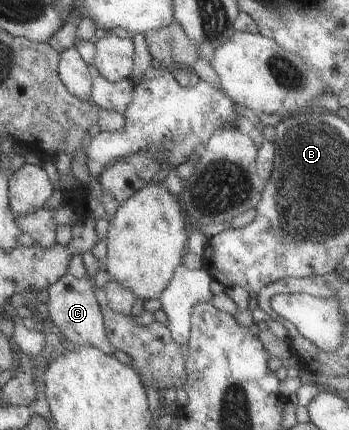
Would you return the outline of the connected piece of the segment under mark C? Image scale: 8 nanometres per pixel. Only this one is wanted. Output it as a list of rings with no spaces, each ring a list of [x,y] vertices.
[[[65,274],[47,289],[49,313],[47,317],[53,321],[55,327],[63,332],[70,343],[90,345],[102,352],[114,355],[115,348],[109,343],[105,328],[104,317],[101,313],[92,283],[86,278],[76,278]]]

